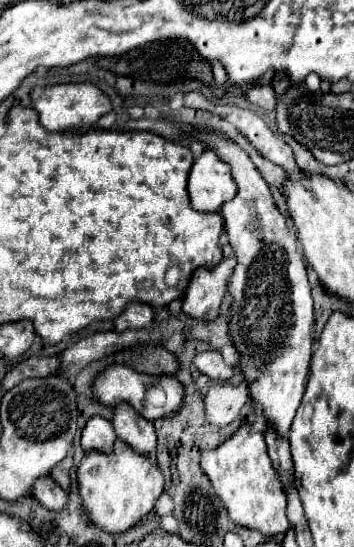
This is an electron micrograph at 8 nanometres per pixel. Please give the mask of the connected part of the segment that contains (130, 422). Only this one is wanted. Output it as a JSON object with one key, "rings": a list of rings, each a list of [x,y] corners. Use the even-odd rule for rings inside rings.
{"rings":[[[118,403],[112,409],[112,427],[116,429],[116,435],[126,441],[132,449],[144,455],[156,453],[156,435],[154,435],[154,423],[140,417],[130,405]]]}

